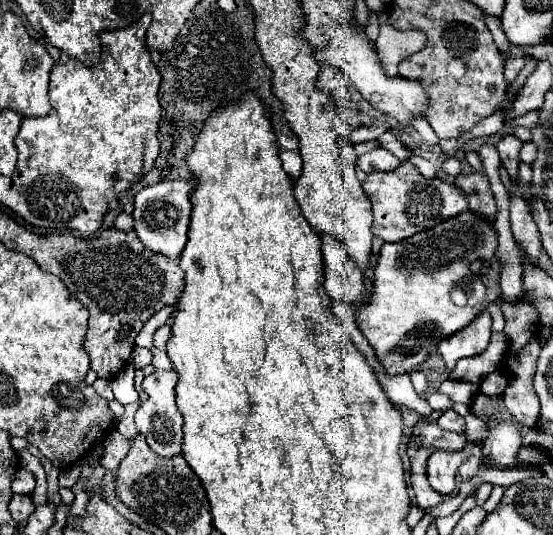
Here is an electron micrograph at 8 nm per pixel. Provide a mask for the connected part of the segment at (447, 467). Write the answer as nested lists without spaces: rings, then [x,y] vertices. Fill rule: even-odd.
[[[468,438],[466,446],[462,452],[444,452],[444,450],[434,450],[432,458],[428,458],[428,480],[434,490],[440,494],[452,492],[456,488],[456,470],[460,464],[464,464],[472,456],[472,448],[476,444]]]

